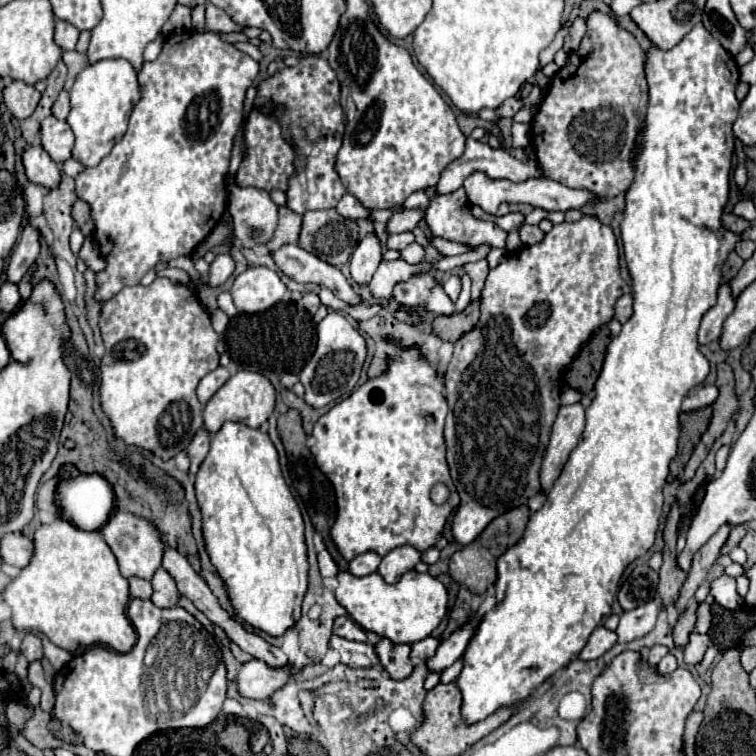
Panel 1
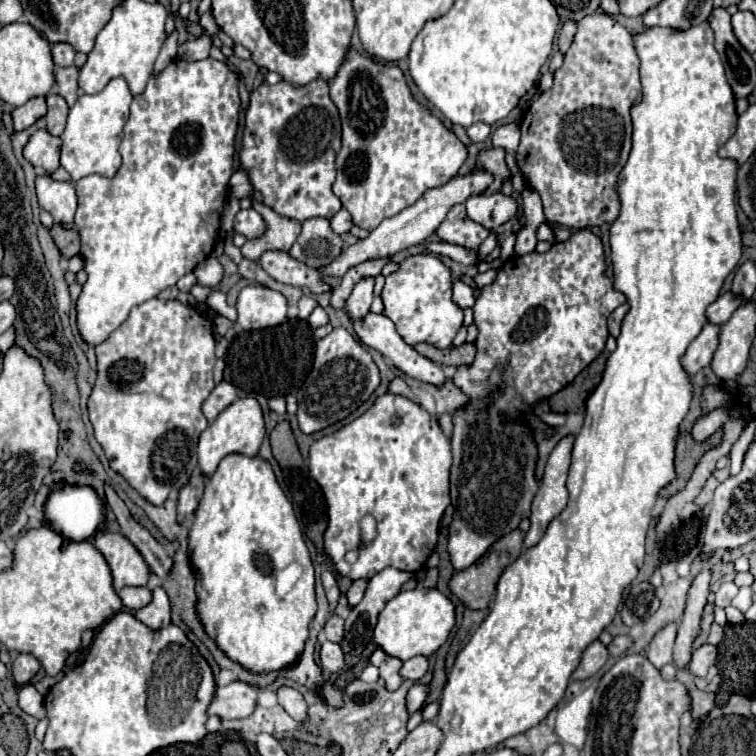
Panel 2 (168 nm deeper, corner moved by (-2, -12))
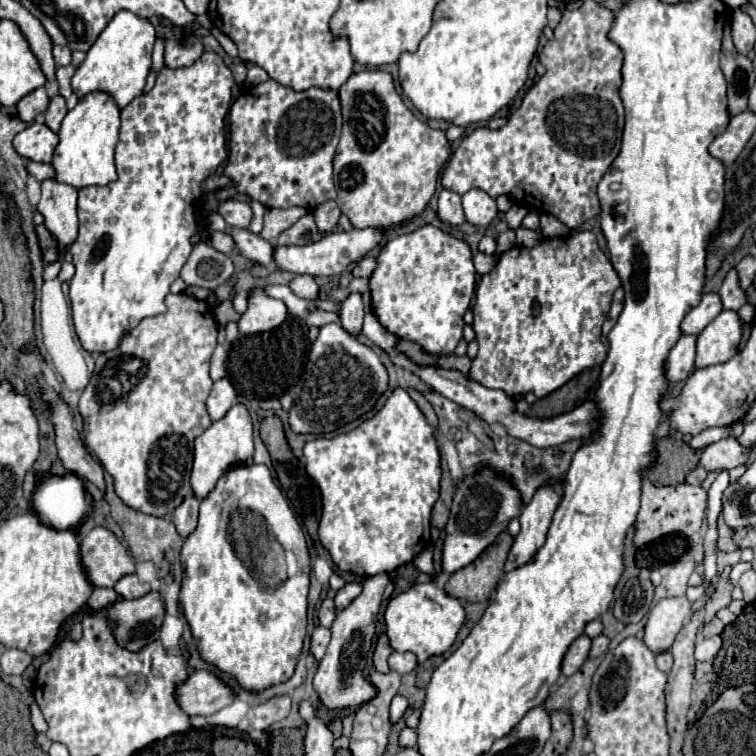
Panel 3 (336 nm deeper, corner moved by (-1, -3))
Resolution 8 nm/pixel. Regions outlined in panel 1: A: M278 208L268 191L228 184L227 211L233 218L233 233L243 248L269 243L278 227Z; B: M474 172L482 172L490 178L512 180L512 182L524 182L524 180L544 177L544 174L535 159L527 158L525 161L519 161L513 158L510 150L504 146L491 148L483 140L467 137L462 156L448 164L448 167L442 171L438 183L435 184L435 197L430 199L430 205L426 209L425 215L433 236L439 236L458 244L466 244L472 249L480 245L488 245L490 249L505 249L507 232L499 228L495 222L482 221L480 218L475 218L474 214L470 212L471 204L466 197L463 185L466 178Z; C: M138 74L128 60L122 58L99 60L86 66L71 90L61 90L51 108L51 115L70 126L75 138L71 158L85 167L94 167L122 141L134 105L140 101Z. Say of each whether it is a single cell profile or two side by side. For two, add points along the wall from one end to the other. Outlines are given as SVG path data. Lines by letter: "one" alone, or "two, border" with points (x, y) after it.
A: one
B: two, border (462, 187), (448, 193), (435, 197)
C: two, border (69, 91), (69, 111), (65, 117), (66, 120)

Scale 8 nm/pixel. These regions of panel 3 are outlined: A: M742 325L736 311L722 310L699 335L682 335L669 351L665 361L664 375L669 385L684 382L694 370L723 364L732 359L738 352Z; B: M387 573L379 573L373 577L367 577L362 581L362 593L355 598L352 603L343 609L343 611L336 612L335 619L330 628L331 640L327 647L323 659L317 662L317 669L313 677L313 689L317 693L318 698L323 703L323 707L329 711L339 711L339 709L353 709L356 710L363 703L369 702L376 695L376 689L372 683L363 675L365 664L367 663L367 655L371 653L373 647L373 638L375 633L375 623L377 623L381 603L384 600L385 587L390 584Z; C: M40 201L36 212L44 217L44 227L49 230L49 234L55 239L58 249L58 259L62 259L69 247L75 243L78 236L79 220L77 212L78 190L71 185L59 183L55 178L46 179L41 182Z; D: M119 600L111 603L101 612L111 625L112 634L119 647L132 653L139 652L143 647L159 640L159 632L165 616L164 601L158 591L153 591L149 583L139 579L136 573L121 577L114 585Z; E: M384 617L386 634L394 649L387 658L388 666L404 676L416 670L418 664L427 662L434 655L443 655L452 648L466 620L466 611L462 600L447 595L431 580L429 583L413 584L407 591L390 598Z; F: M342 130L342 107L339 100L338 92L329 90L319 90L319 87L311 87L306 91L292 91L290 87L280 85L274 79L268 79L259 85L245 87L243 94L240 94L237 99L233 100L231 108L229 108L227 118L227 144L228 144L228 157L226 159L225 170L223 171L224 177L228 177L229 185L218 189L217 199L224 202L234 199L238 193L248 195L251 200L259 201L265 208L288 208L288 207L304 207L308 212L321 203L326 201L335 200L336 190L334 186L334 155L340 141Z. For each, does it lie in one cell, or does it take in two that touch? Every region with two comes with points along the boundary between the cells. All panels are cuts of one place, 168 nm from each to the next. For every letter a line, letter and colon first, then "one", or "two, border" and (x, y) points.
A: two, border (696, 336), (693, 362), (695, 369)
B: one
C: one
D: two, border (151, 590), (137, 598), (120, 598)
E: two, border (394, 650), (411, 652), (418, 663)
F: one

